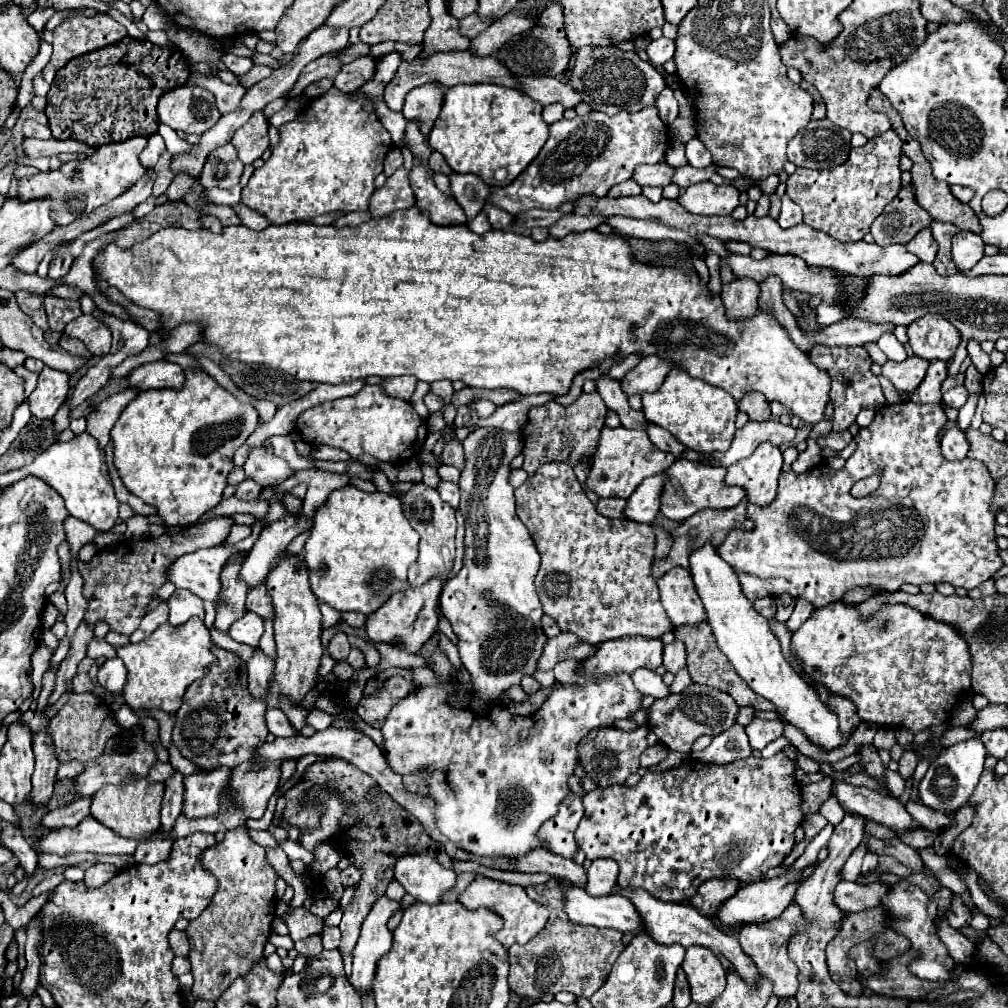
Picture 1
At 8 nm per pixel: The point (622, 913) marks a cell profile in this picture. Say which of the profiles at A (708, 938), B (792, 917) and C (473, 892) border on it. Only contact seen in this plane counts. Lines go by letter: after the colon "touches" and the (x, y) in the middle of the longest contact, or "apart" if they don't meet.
A: touches (638, 912)
B: apart
C: apart

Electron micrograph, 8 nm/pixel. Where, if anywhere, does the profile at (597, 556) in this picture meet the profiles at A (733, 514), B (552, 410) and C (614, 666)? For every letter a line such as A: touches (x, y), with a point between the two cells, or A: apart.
A: touches (651, 570)
B: touches (551, 461)
C: touches (628, 636)

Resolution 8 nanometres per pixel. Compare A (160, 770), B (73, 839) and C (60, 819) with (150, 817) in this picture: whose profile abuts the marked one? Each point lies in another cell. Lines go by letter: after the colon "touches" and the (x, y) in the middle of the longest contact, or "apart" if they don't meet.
A: touches (155, 781)
B: touches (116, 831)
C: touches (90, 805)

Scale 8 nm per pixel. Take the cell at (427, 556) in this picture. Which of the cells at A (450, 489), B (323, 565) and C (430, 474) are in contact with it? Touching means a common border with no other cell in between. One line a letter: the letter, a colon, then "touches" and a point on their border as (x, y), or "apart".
A: touches (443, 499)
B: touches (417, 544)
C: touches (428, 485)

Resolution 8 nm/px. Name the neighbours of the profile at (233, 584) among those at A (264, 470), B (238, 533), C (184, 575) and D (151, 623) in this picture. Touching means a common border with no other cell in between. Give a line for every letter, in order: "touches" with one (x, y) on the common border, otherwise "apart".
A: apart
B: apart
C: touches (220, 583)
D: apart

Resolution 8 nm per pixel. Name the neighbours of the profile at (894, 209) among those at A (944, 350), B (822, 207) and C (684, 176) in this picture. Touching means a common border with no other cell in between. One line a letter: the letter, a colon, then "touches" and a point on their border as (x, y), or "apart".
A: apart
B: touches (884, 207)
C: apart

